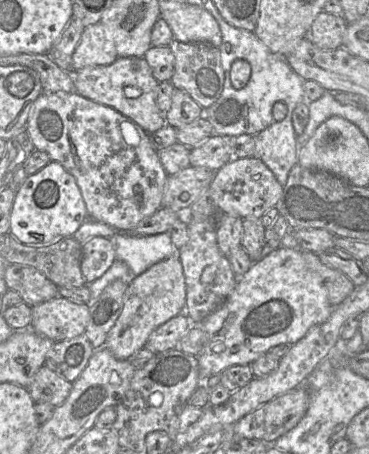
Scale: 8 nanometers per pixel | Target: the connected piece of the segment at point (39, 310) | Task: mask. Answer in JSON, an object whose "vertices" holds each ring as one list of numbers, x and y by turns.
{"vertices":[[61,296,31,306,31,329,53,342,84,334,89,310,87,304,78,304]]}

